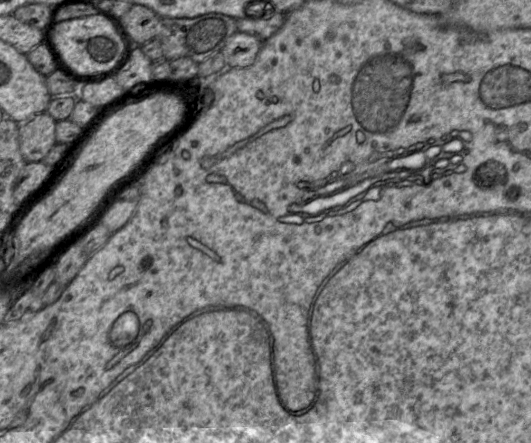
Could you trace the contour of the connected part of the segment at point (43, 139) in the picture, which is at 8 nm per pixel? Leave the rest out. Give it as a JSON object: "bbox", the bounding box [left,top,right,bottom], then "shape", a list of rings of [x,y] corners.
{"bbox":[19,111,56,162],"shape":[[[46,111],[31,116],[19,126],[19,148],[26,161],[39,162],[55,145],[56,120]]]}

